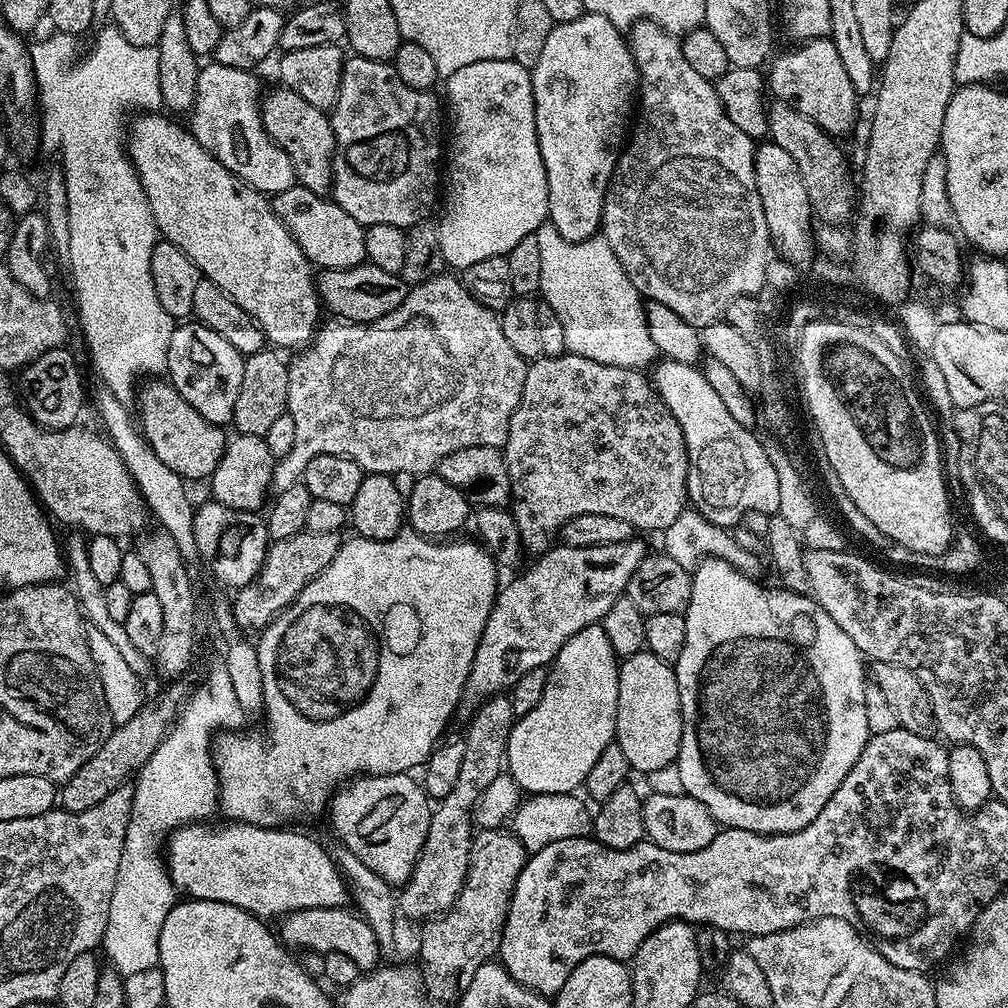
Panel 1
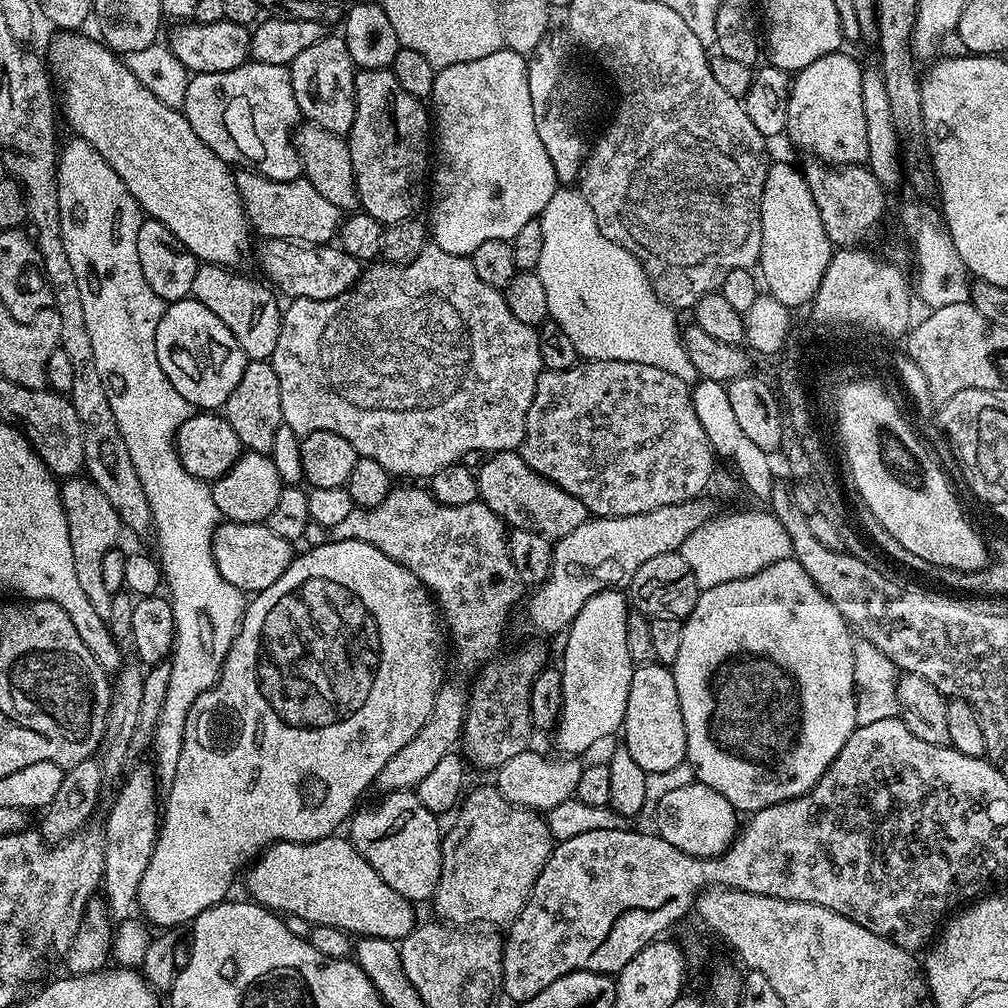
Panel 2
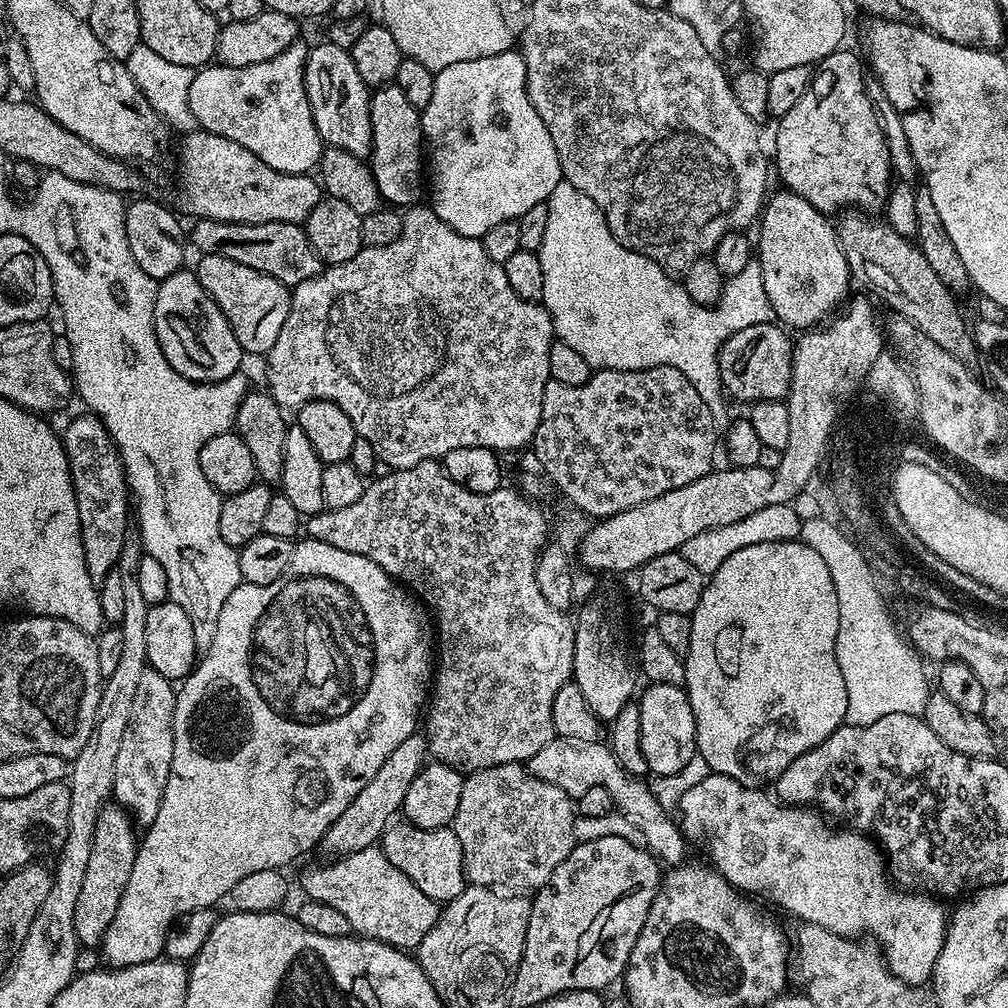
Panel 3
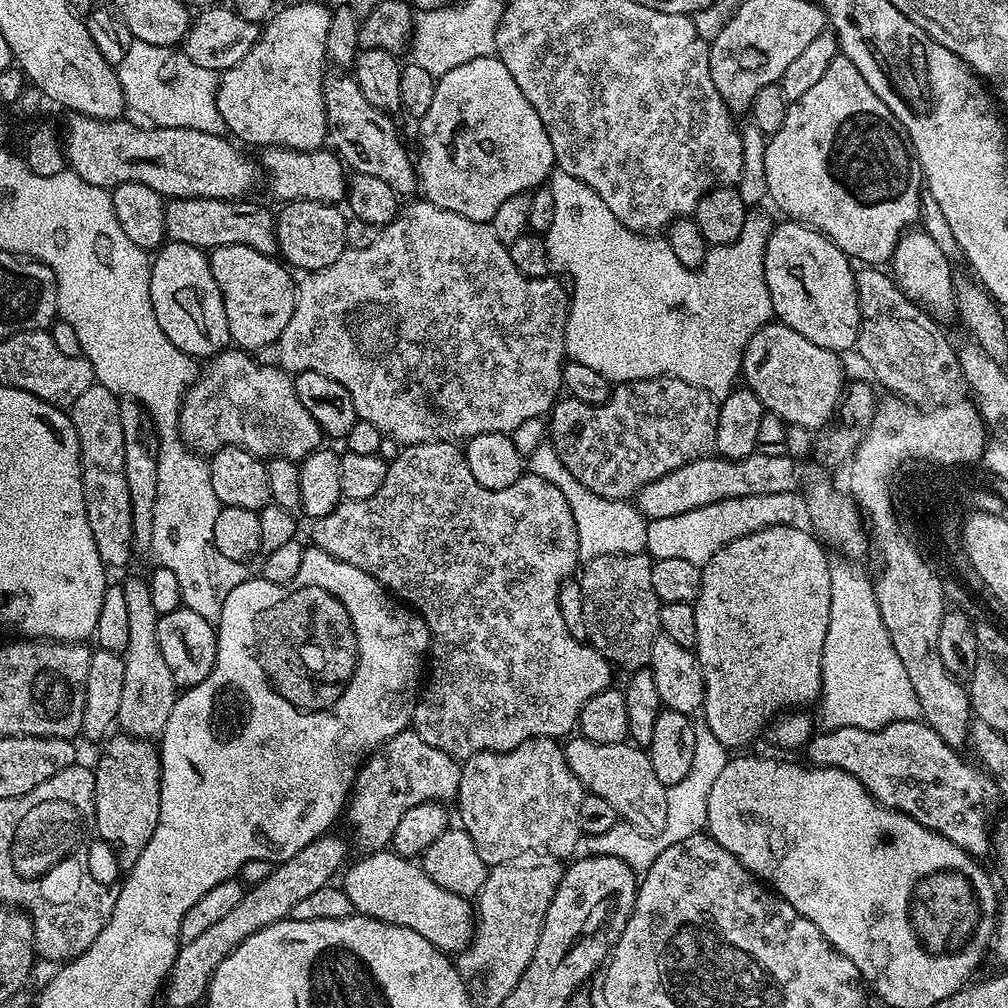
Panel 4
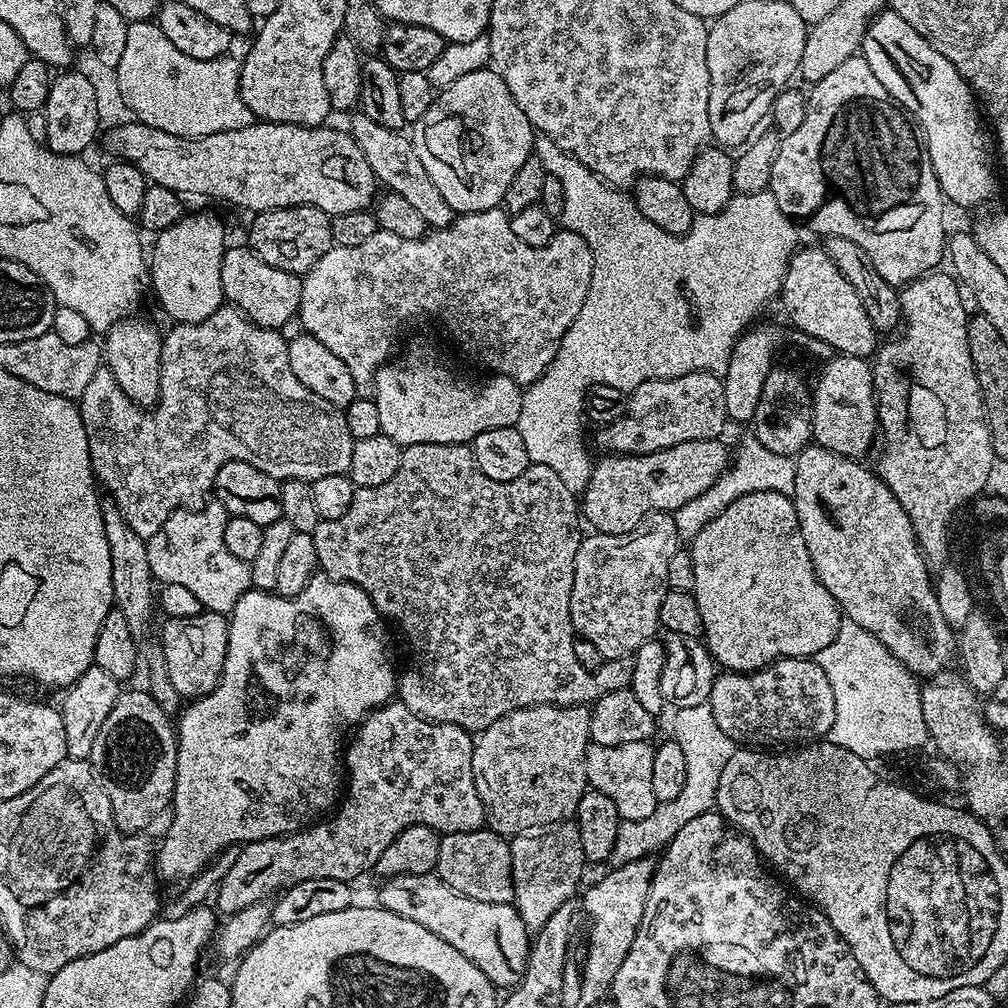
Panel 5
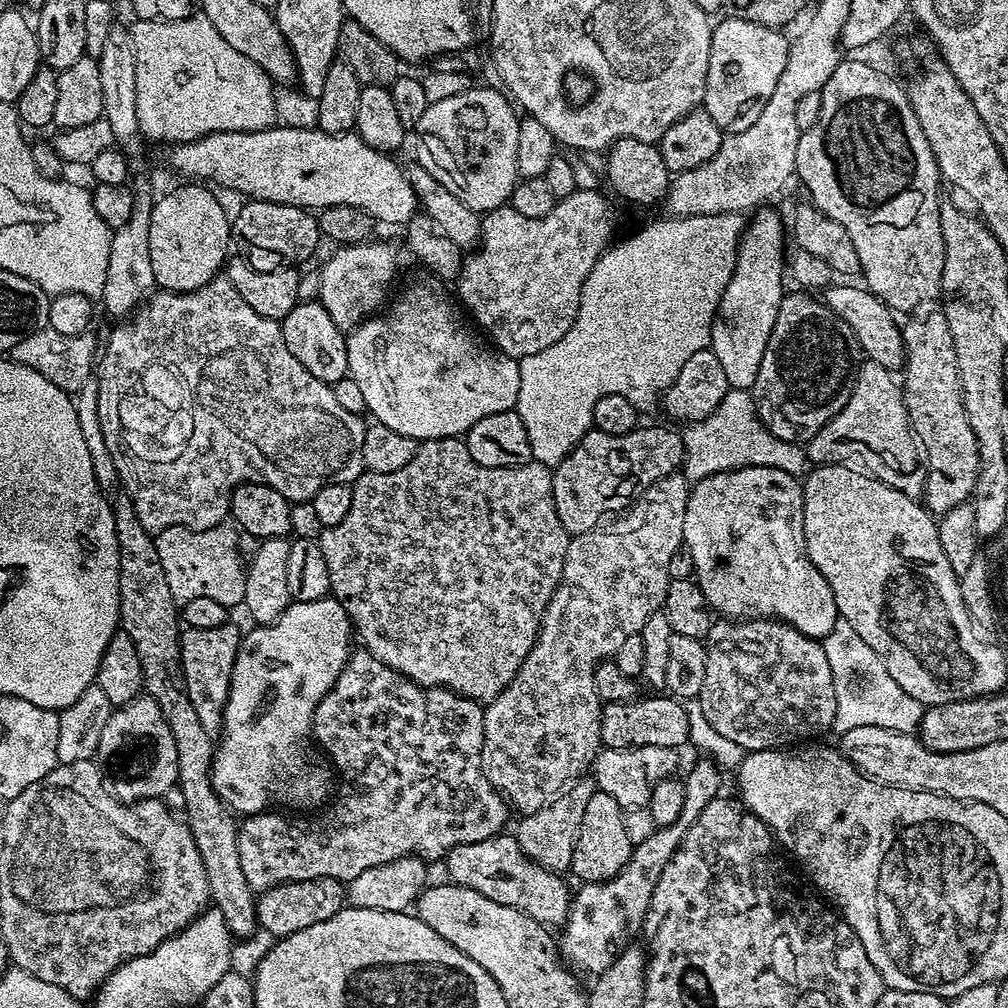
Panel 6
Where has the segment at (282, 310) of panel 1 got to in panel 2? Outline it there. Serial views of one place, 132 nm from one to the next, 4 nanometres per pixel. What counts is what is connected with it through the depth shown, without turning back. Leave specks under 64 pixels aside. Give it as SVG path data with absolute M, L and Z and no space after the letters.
M60 30L55 35L56 37L48 44L46 60L50 65L51 75L59 88L58 96L62 101L63 119L64 116L68 119L69 126L76 131L73 133L79 139L85 140L91 148L98 150L98 154L102 154L102 158L106 158L106 162L110 162L114 174L118 174L118 178L122 178L122 182L126 182L126 190L130 190L132 197L139 202L141 213L145 217L162 222L162 226L166 226L166 230L174 230L174 238L178 238L178 242L182 242L182 246L186 246L186 250L190 250L190 254L194 254L197 261L205 264L236 266L248 248L250 225L242 206L242 198L236 185L233 169L225 164L222 158L215 156L210 150L210 146L206 146L206 142L202 142L202 138L198 138L198 134L194 134L194 126L190 126L190 122L185 118L181 109L166 106L166 102L158 102L158 98L154 98L154 94L150 94L150 90L146 90L146 86L142 86L142 82L138 82L138 78L134 78L134 74L128 69L127 63L111 48L107 48L99 39L93 38L91 40L90 37L80 36L84 34L77 34L76 32Z

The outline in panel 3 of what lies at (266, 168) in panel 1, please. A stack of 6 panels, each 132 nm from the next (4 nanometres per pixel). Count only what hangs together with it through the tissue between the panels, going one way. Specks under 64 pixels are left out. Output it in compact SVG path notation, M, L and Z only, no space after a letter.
M291 44L278 58L258 62L254 66L226 68L205 66L190 82L190 110L203 131L246 146L250 154L258 154L266 166L286 174L308 174L320 163L325 143L314 126L310 102L306 98L304 67L309 45Z

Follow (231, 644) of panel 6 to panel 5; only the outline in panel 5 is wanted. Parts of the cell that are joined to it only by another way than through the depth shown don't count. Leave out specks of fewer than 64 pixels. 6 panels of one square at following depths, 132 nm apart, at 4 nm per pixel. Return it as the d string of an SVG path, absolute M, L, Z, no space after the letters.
M199 612L194 618L165 619L158 643L164 651L166 670L174 690L185 701L198 700L213 692L220 685L220 675L226 662L228 649L229 617L222 612Z

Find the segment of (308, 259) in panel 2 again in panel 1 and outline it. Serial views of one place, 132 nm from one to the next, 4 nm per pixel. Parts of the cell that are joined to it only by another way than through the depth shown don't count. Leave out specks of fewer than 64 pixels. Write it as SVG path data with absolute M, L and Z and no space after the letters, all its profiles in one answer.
M367 262L346 270L325 268L317 271L315 277L316 293L320 295L321 305L336 315L333 317L349 324L369 324L398 310L398 306L402 306L407 298L410 287L403 276Z

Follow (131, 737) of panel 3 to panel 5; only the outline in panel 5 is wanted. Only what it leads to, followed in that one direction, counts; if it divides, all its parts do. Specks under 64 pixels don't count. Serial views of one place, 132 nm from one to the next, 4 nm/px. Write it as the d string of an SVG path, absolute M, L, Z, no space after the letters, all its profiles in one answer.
M104 498L100 501L102 510L102 526L106 530L106 542L110 542L110 582L112 583L112 599L115 607L126 614L126 623L130 626L130 634L143 637L154 612L154 577L150 568L148 542L138 538L134 530L130 530L130 522L122 518L120 508L115 499Z

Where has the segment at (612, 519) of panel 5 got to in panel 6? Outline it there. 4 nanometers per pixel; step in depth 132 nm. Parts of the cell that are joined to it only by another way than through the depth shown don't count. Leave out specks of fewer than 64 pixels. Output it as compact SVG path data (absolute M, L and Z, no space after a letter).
M637 426L630 434L606 434L590 430L568 451L566 458L562 458L562 462L552 468L552 497L558 522L568 531L569 537L597 527L607 517L604 516L607 512L623 513L655 480L666 478L683 463L684 439L679 431L671 432L668 428L644 426Z

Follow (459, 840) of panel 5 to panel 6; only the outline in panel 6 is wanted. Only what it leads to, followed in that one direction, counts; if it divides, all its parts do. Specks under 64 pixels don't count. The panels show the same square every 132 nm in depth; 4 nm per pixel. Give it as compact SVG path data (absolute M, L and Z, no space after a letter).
M501 834L482 842L454 846L454 850L448 852L446 863L447 879L451 883L478 890L478 894L486 894L490 902L502 902L502 906L510 906L540 924L560 926L568 916L568 905L572 903L573 893L570 888L568 892L565 877L529 858L518 846L515 835Z

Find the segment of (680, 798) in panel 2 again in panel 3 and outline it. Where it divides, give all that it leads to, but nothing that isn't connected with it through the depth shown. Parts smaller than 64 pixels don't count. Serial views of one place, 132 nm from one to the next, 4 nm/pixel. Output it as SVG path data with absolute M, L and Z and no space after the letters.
M710 774L702 778L698 786L682 794L678 802L680 830L689 841L704 840L712 859L709 860L711 867L720 872L737 892L752 898L761 896L797 916L797 921L817 924L839 936L871 938L884 953L888 968L902 978L902 982L913 986L927 985L944 945L946 912L944 916L944 908L940 905L943 903L928 894L911 896L914 894L908 890L895 892L886 871L885 853L871 835L855 830L832 832L833 825L819 811L808 806L781 804L775 795L767 796L766 793L758 788L746 788L734 778Z

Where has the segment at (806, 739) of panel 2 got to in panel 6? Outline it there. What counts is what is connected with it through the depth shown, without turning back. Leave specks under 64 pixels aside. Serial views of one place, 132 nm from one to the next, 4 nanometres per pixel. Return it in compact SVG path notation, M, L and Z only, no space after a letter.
M774 466L731 468L695 481L688 493L683 547L694 558L694 579L713 613L724 618L771 618L823 641L838 618L834 594L813 566L804 541L804 490L797 477Z

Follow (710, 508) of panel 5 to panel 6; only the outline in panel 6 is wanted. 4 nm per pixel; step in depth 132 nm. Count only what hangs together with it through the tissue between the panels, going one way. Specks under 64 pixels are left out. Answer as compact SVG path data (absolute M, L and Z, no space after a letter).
M734 388L722 398L720 405L704 420L698 420L683 429L684 463L682 471L689 482L706 478L710 474L746 466L774 466L786 474L800 478L805 475L806 452L799 444L782 442L774 438L756 412L756 402L751 391Z

